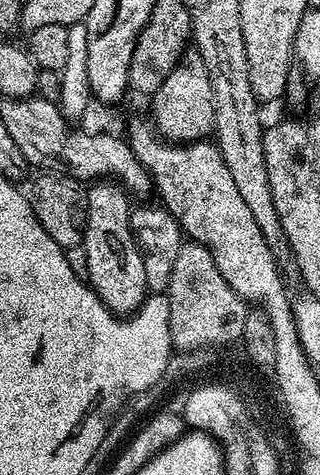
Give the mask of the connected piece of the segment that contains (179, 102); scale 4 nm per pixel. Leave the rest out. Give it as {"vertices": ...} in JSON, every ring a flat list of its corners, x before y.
{"vertices":[[188,50,182,56,176,70,172,70,168,78,164,80,162,86,152,94,154,100,154,116,152,123,158,130,158,135,163,140,171,141,175,144,192,144,195,140,206,140,214,131,214,98,212,90,211,76,208,74,204,60,200,58,197,50]]}

